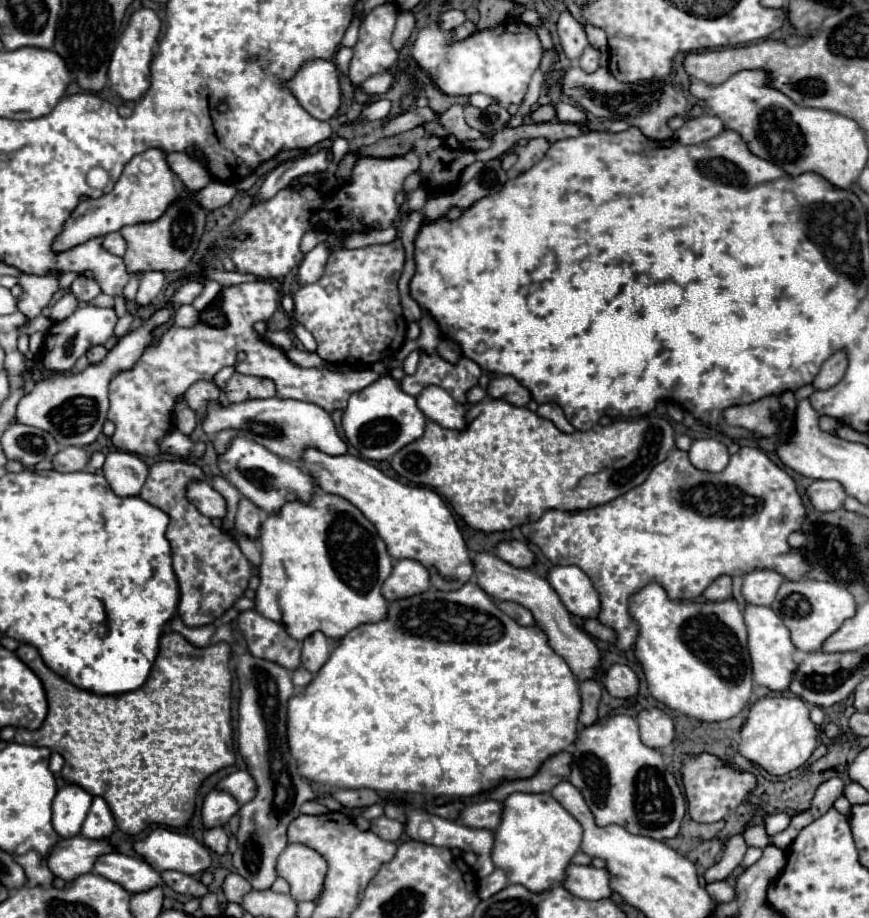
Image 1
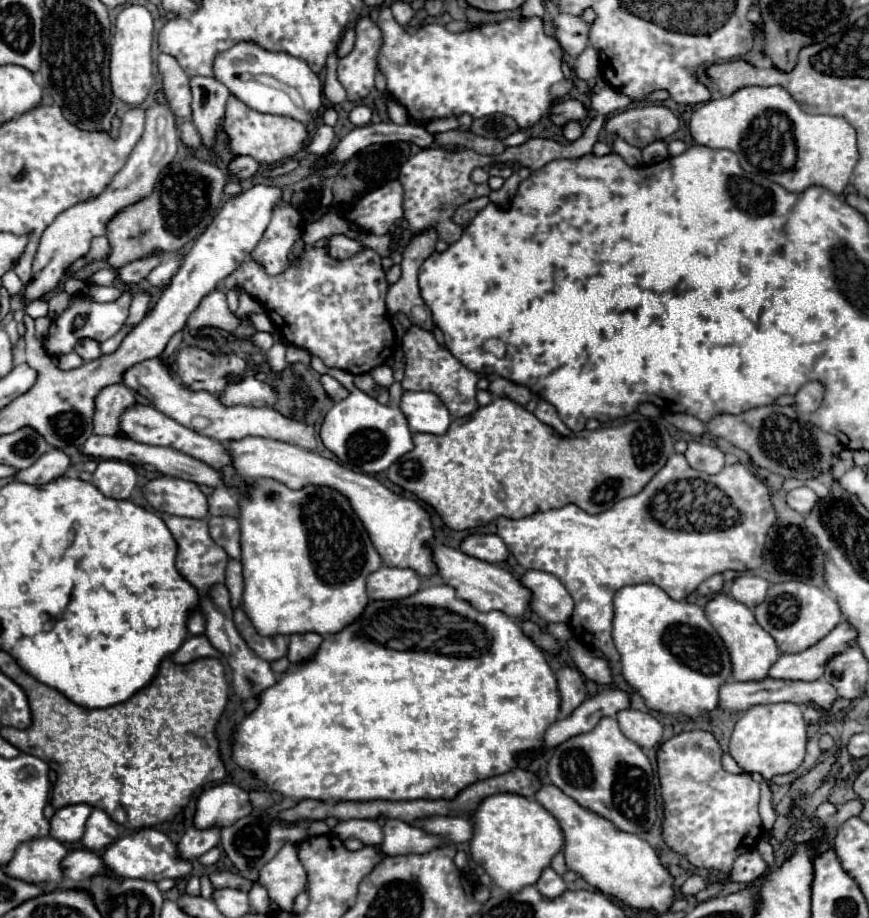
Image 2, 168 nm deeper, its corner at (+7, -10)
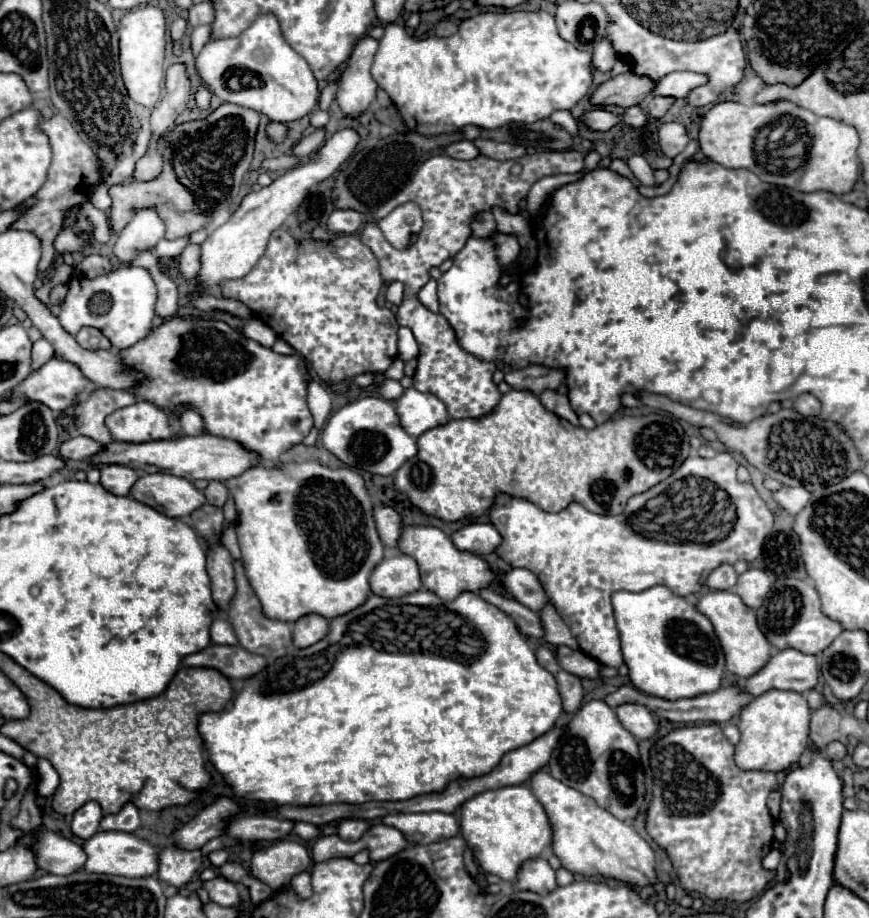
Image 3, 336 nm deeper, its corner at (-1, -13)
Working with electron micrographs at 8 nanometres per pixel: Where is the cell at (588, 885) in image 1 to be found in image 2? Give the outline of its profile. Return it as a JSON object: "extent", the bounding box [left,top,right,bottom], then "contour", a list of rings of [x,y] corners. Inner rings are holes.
{"extent":[535,867,567,897],"contour":[[[545,867],[545,869],[541,871],[541,877],[539,877],[539,881],[535,883],[535,887],[539,889],[539,893],[541,893],[543,897],[557,897],[557,895],[561,895],[561,893],[567,889],[563,877],[557,875],[551,867]]]}

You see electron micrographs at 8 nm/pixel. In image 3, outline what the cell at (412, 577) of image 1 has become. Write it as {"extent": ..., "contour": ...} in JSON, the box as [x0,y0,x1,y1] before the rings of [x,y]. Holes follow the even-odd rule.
{"extent":[369,554,423,598],"contour":[[[405,554],[385,558],[381,564],[377,564],[371,572],[369,584],[371,592],[383,598],[405,596],[423,588],[417,562]]]}

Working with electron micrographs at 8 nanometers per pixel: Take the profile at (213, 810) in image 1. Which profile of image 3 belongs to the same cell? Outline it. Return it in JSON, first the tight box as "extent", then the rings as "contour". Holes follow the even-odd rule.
{"extent":[159,844,203,886],"contour":[[[171,844],[159,854],[159,878],[171,886],[185,886],[203,862],[201,850],[183,850]]]}

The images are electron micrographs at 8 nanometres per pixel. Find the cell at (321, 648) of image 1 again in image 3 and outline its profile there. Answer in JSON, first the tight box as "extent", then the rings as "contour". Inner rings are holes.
{"extent":[293,614,329,648],"contour":[[[309,614],[293,624],[293,644],[297,648],[309,648],[329,634],[329,622],[323,616]]]}

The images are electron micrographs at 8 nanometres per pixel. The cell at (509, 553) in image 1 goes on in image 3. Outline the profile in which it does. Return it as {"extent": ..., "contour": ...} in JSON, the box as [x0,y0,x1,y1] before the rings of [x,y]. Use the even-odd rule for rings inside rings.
{"extent":[453,522,501,556],"contour":[[[473,522],[453,534],[453,544],[463,552],[485,556],[497,550],[497,544],[501,544],[501,534],[493,528],[493,524]]]}

